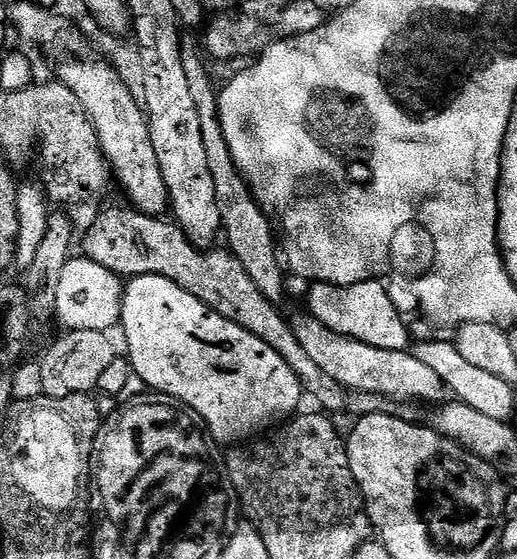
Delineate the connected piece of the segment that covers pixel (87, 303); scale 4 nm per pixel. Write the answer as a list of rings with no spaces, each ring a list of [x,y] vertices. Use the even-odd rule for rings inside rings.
[[[77,255],[66,263],[59,284],[59,295],[56,309],[56,320],[61,320],[66,330],[99,331],[112,330],[121,319],[121,298],[123,281],[116,273],[107,271],[107,267],[99,267],[99,263],[90,261],[84,255]]]

